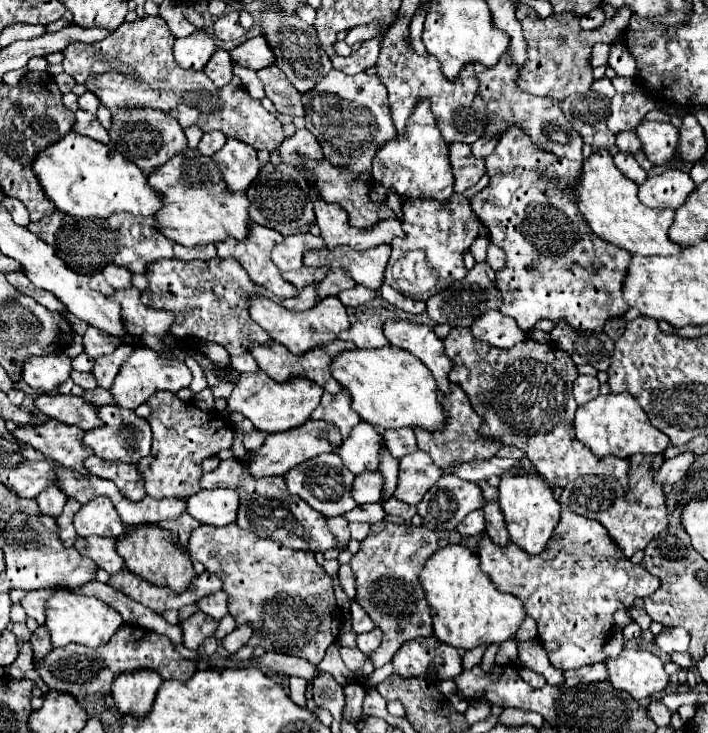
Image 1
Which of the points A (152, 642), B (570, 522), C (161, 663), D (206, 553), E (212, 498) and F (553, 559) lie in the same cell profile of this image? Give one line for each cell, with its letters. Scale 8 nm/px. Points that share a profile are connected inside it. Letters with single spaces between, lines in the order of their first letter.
A C
B F
D
E

